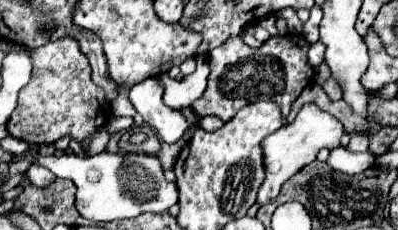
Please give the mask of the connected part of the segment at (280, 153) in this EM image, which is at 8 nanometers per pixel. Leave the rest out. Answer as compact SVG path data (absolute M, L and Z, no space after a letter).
M305 104L291 124L281 126L277 132L273 132L271 136L267 136L263 140L265 182L261 184L261 190L257 194L257 204L265 206L265 204L273 202L285 180L289 180L295 172L299 172L303 166L313 162L321 148L337 148L343 134L345 134L345 130L343 130L341 122L337 122L337 118L333 118L331 114L325 114L325 110L321 110L319 106Z

